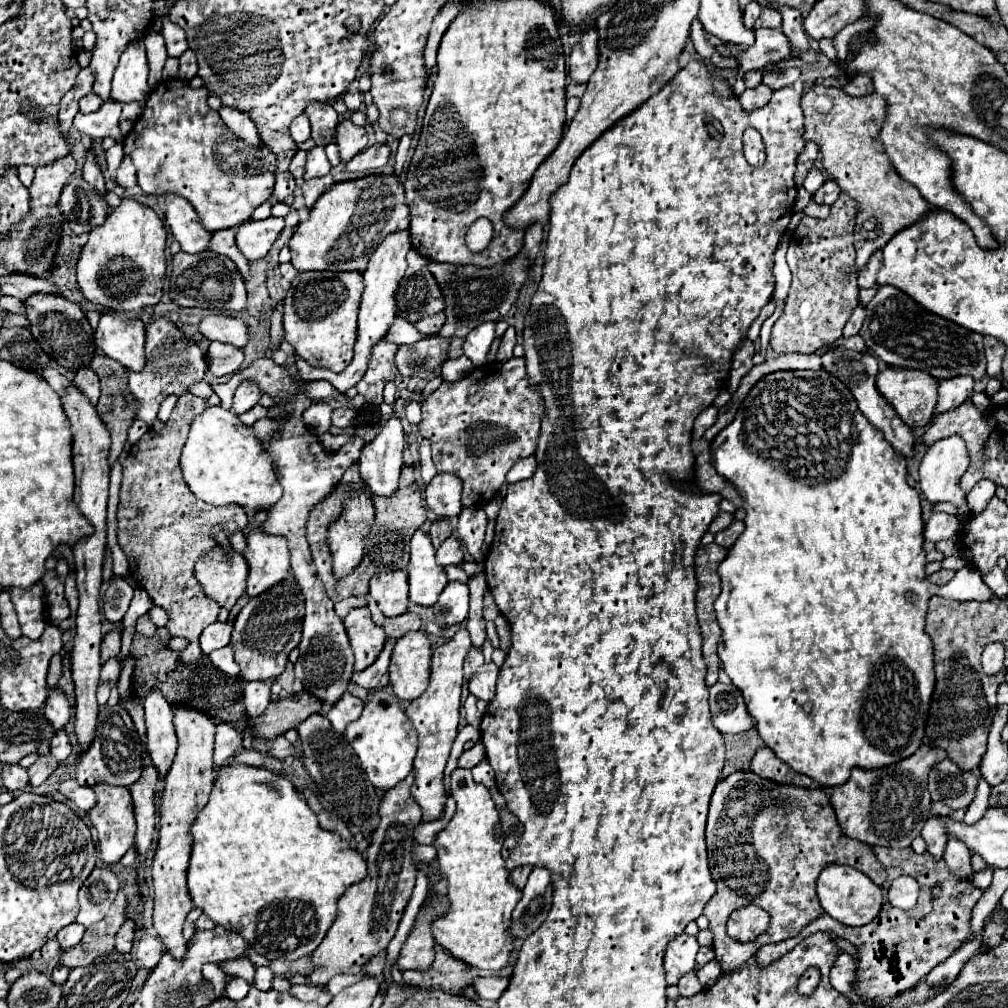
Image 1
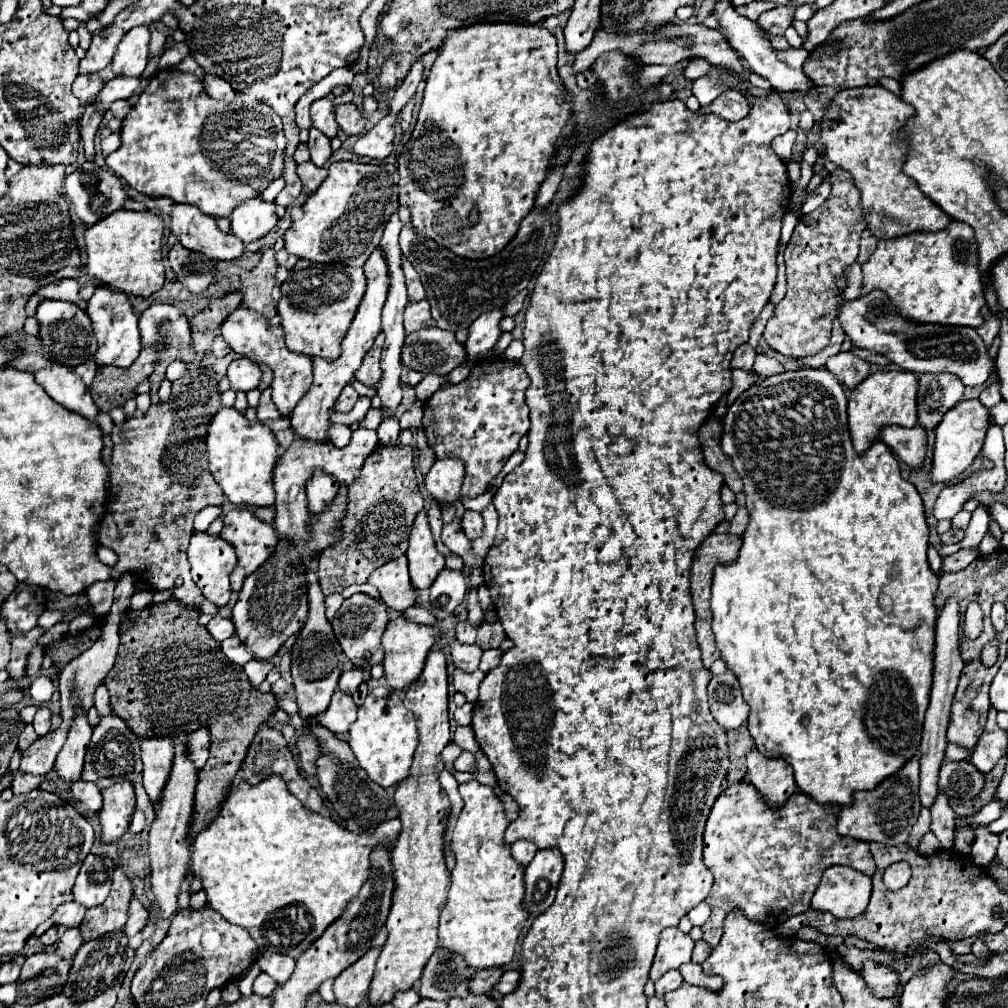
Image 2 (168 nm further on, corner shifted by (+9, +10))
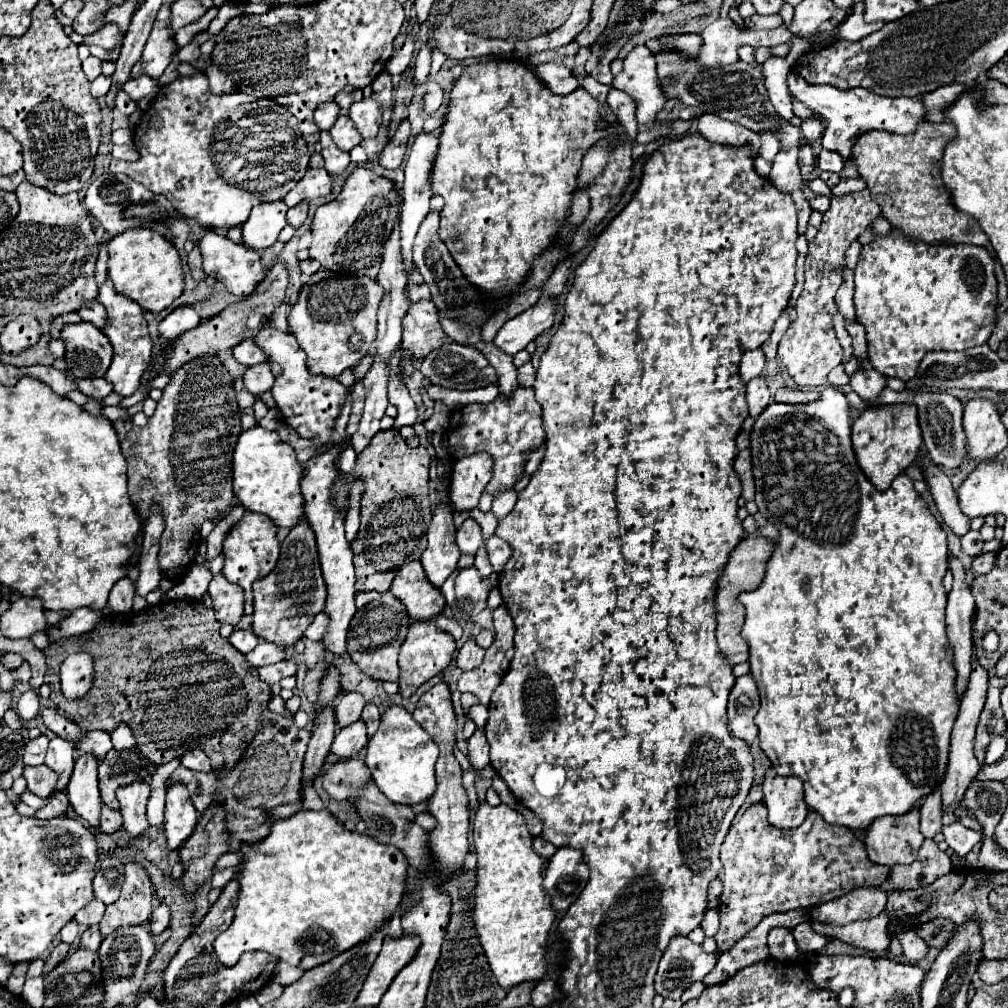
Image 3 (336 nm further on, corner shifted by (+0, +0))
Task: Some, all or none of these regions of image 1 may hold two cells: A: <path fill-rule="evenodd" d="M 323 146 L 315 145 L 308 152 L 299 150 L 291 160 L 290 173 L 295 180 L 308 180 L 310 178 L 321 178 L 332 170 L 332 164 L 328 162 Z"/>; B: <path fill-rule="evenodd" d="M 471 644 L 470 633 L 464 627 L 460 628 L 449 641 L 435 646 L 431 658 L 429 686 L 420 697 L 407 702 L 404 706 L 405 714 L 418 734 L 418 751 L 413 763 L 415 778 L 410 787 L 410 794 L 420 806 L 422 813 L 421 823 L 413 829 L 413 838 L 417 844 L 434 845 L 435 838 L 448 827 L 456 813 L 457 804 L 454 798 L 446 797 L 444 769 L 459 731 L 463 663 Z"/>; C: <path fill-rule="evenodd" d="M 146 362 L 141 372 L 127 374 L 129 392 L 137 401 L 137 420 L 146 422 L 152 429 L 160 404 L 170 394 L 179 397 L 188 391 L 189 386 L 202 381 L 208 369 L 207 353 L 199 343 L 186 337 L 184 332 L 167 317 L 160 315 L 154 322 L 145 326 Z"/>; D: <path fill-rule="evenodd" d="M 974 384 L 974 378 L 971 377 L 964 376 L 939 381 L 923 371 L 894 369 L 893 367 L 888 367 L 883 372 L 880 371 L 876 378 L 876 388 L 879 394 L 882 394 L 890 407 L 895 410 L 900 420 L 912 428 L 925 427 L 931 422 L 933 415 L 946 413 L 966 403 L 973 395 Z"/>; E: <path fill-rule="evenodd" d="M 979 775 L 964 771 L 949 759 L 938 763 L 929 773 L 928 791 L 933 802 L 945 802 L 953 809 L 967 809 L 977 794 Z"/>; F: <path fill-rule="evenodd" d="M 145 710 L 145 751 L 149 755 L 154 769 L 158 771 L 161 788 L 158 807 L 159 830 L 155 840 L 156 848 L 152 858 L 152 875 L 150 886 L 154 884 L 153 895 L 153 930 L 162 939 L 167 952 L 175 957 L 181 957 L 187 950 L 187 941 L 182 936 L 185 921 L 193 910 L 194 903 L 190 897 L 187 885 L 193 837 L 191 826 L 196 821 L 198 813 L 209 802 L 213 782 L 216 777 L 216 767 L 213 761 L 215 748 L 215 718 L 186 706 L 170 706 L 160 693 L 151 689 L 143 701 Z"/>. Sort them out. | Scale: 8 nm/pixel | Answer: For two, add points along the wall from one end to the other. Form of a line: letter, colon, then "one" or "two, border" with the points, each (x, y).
A: two, border (307, 152), (304, 173), (302, 175), (303, 179)
B: two, border (447, 798), (446, 808), (441, 816), (429, 822), (421, 823)
C: one
D: two, border (939, 381), (933, 410), (935, 414)
E: one
F: two, border (173, 706), (172, 723), (175, 729), (177, 748), (171, 766), (161, 783)

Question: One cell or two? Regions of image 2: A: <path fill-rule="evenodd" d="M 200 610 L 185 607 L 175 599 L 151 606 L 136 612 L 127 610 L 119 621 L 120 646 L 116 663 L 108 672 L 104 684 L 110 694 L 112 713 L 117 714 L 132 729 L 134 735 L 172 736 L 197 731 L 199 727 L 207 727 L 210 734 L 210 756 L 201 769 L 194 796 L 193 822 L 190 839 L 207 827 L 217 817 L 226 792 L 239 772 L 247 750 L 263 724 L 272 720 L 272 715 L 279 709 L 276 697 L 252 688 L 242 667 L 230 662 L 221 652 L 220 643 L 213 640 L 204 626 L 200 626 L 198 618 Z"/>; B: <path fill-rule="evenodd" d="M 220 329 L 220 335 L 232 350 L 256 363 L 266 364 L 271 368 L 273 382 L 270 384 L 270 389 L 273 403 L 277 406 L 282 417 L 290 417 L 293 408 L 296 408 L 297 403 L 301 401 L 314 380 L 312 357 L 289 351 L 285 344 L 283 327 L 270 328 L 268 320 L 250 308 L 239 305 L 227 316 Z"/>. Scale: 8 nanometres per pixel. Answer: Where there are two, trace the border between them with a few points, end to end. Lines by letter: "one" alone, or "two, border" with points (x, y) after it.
A: one
B: one

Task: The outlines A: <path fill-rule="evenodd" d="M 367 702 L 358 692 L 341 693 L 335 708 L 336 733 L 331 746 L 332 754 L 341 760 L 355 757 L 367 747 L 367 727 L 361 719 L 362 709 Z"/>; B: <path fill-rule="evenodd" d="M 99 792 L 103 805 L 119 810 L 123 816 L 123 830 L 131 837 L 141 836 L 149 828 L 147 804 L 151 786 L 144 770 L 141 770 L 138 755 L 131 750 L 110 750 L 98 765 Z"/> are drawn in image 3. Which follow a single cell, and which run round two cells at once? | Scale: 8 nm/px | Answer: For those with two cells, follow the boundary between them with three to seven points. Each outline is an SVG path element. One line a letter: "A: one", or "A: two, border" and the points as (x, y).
A: two, border (361, 719), (351, 722), (337, 731)
B: two, border (145, 779), (138, 778), (124, 784), (115, 792), (114, 795), (119, 809)

